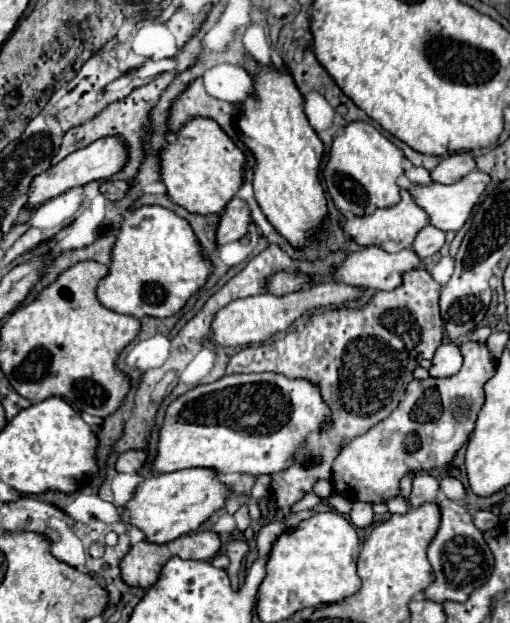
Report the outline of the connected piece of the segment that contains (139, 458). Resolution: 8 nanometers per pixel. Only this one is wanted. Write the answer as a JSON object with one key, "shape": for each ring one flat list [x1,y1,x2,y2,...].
{"shape":[[127,450,127,452,121,452,117,462,115,462,115,470,117,472,127,472,127,474,135,474,143,462,147,458,147,452,145,450]]}

